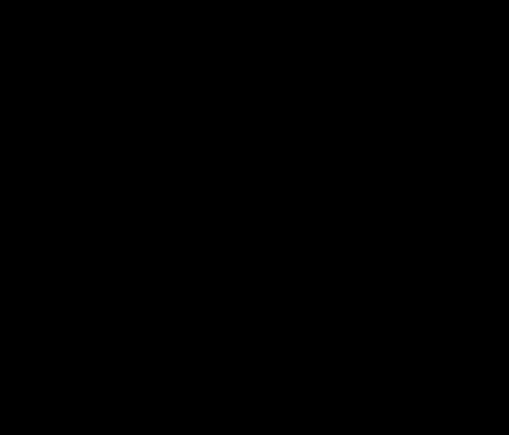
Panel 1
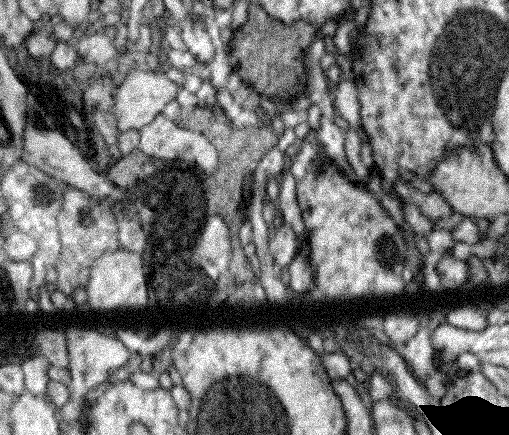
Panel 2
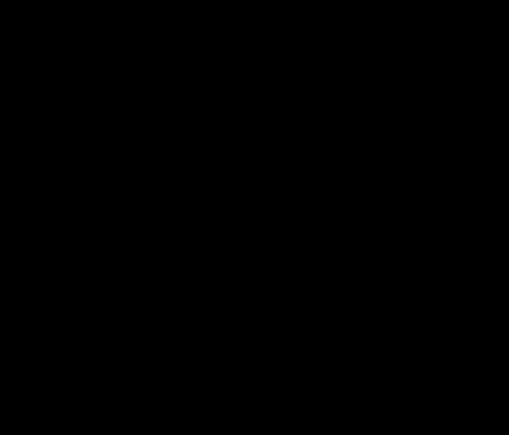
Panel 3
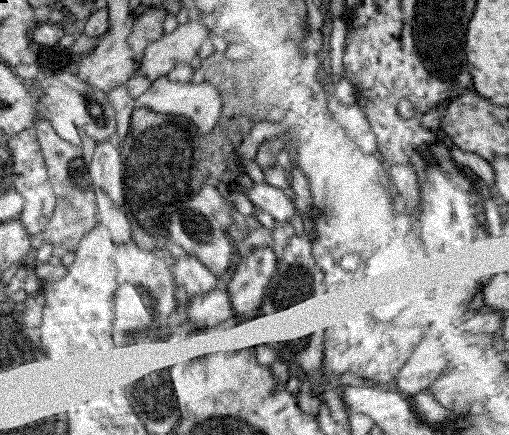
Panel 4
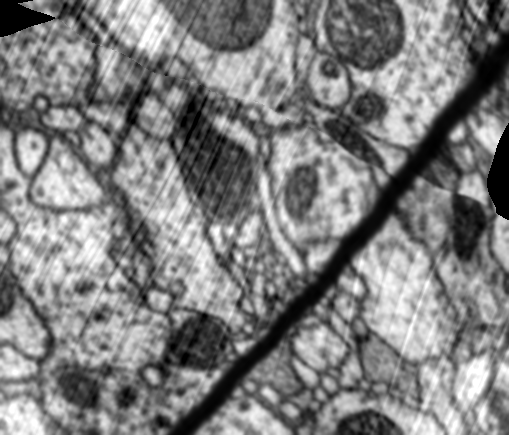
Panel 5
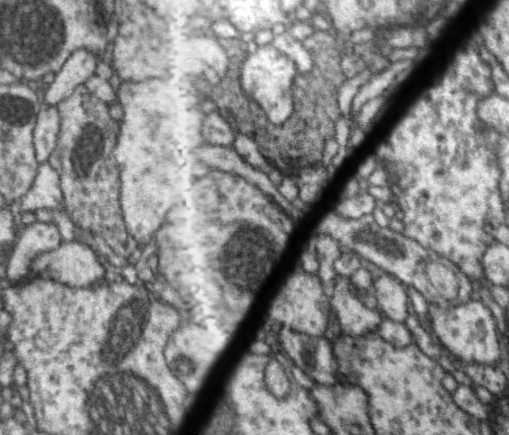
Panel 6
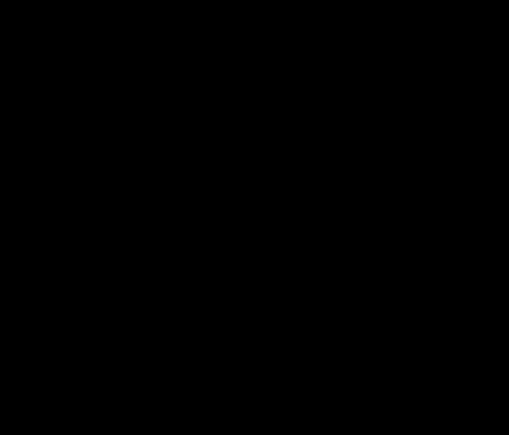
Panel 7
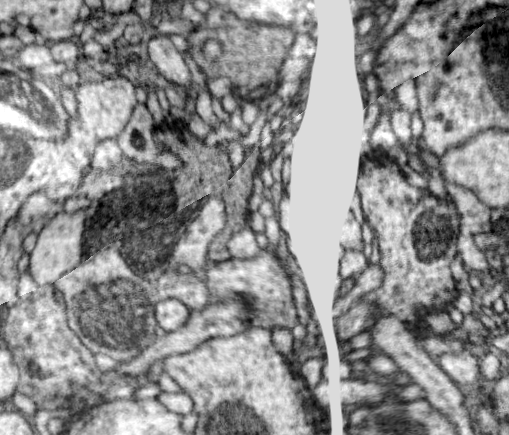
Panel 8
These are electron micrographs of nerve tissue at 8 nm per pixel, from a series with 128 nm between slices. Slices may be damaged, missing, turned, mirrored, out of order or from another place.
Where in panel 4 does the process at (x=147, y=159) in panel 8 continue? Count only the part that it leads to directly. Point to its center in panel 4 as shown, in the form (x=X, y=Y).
(x=195, y=100)

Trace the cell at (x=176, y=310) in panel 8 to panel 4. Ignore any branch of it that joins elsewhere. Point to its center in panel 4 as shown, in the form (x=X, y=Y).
(x=210, y=310)

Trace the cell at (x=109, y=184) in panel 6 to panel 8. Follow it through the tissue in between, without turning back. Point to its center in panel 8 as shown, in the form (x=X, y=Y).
(x=52, y=365)

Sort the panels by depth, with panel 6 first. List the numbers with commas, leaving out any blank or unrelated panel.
6, 5, 4, 2, 8

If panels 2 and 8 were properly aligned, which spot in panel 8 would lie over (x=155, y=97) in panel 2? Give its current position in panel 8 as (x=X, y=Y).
(x=131, y=97)

